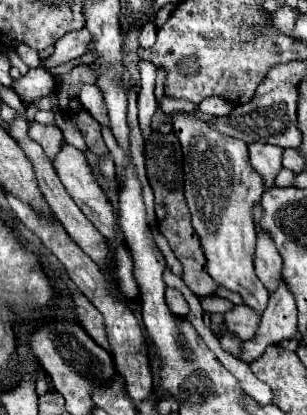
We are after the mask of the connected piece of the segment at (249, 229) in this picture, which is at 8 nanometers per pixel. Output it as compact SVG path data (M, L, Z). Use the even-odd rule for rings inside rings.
M192 112L174 114L172 126L174 126L174 132L176 132L180 144L182 144L182 152L184 152L186 202L192 212L192 226L194 226L194 230L198 230L202 248L206 252L208 274L224 288L238 292L250 308L254 308L258 314L262 314L268 304L268 290L258 280L258 276L254 272L254 264L252 264L254 244L256 244L256 232L254 232L254 222L252 222L252 204L260 200L260 196L264 192L264 184L262 184L262 178L258 176L258 172L254 172L254 168L250 168L248 144L244 140L220 134L210 124L206 124L206 120L196 118Z

